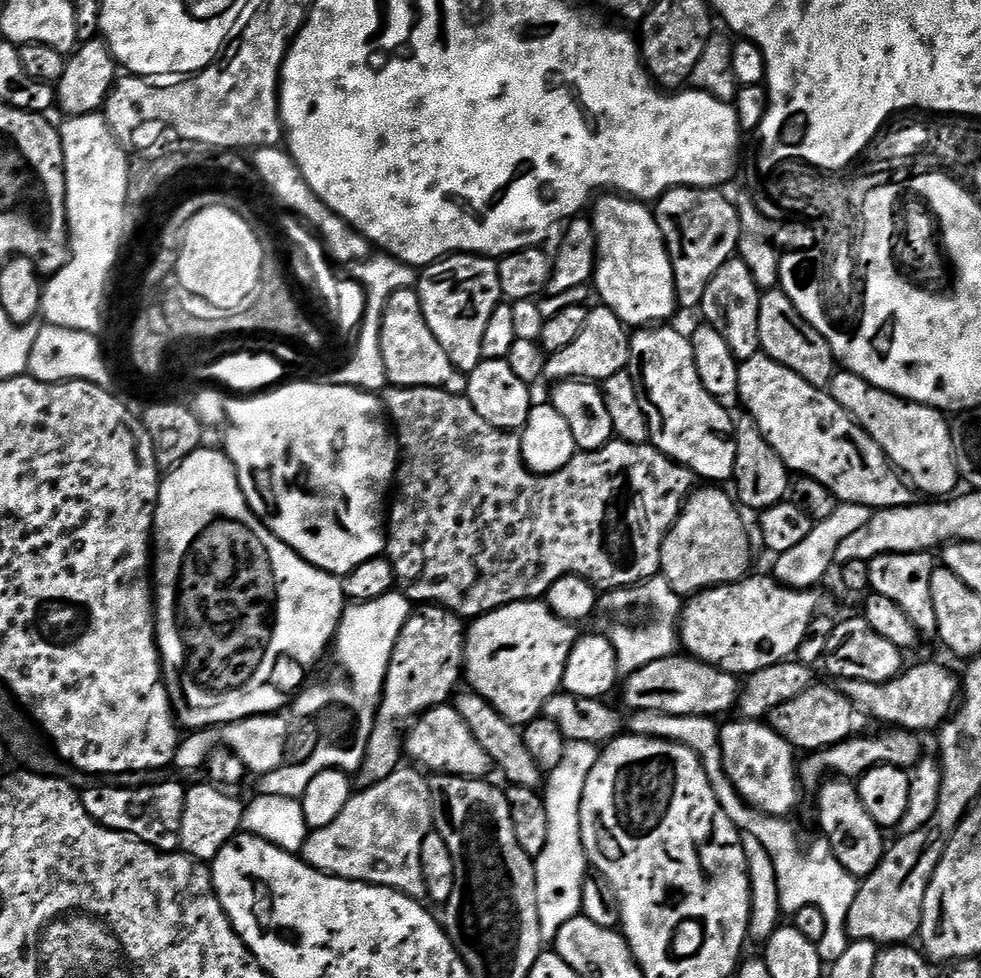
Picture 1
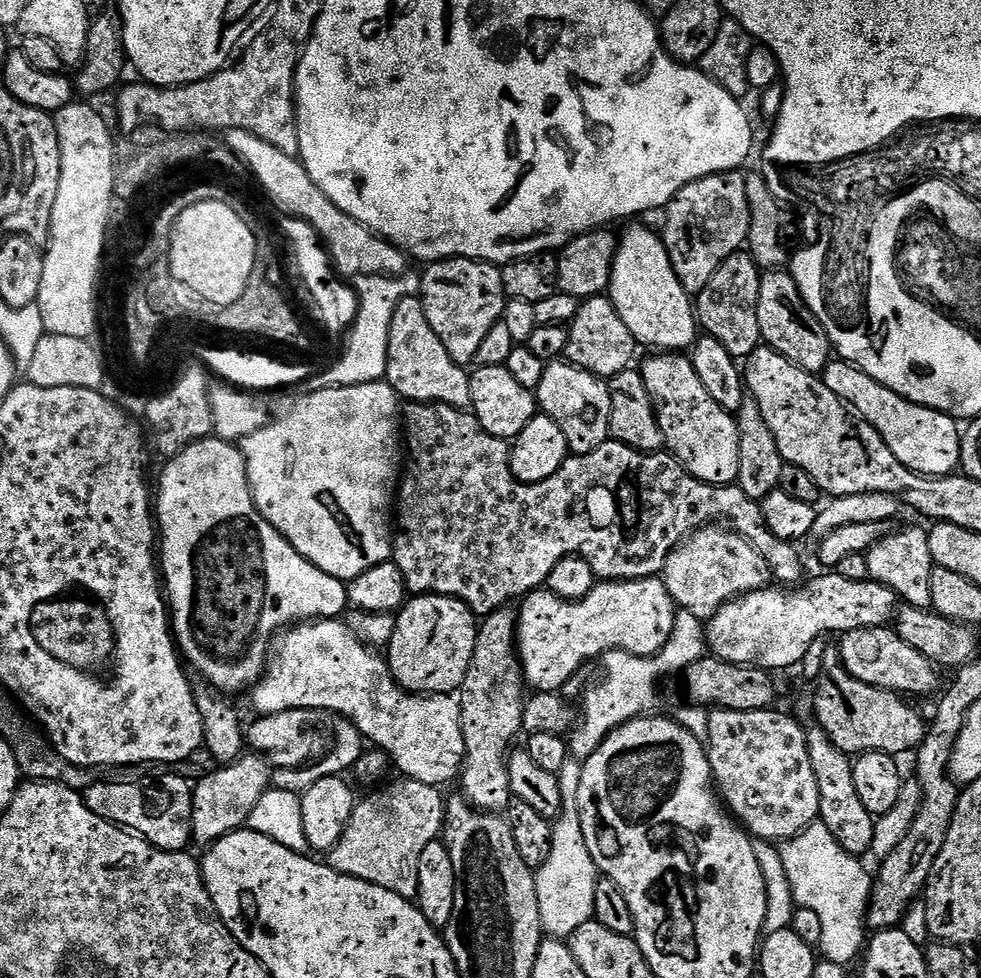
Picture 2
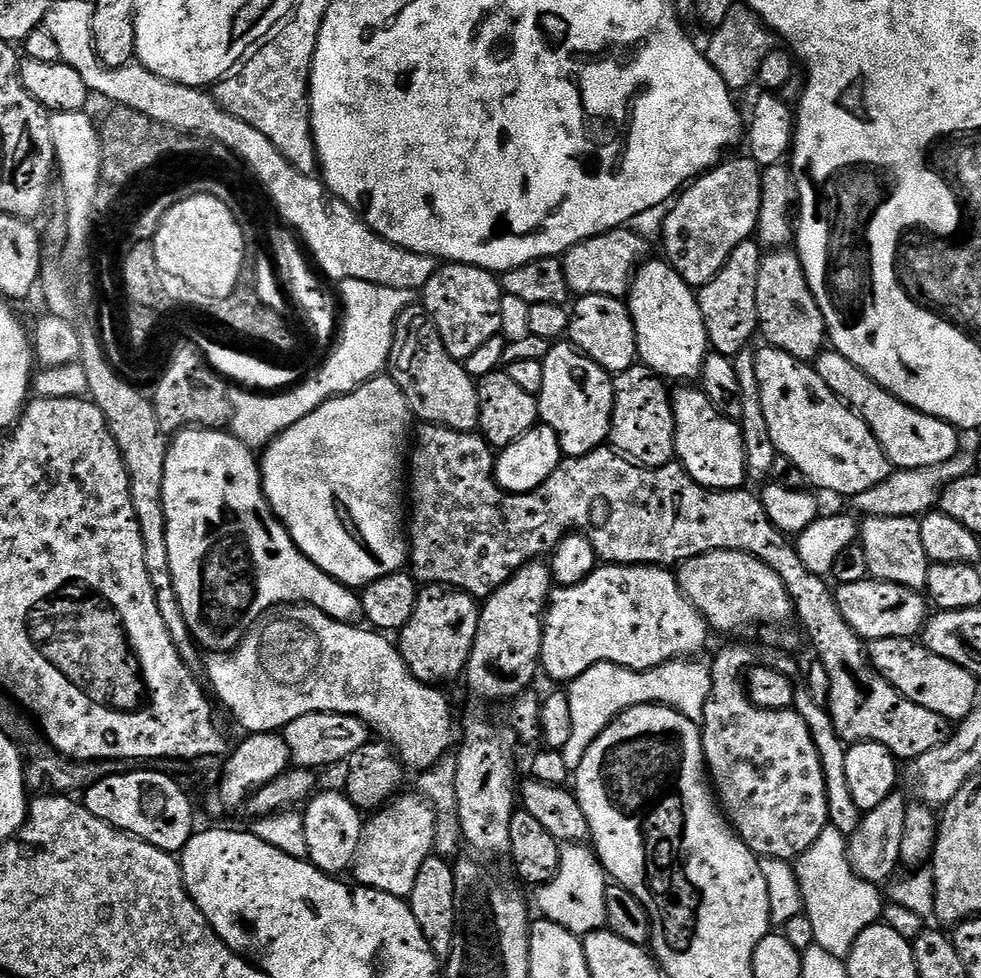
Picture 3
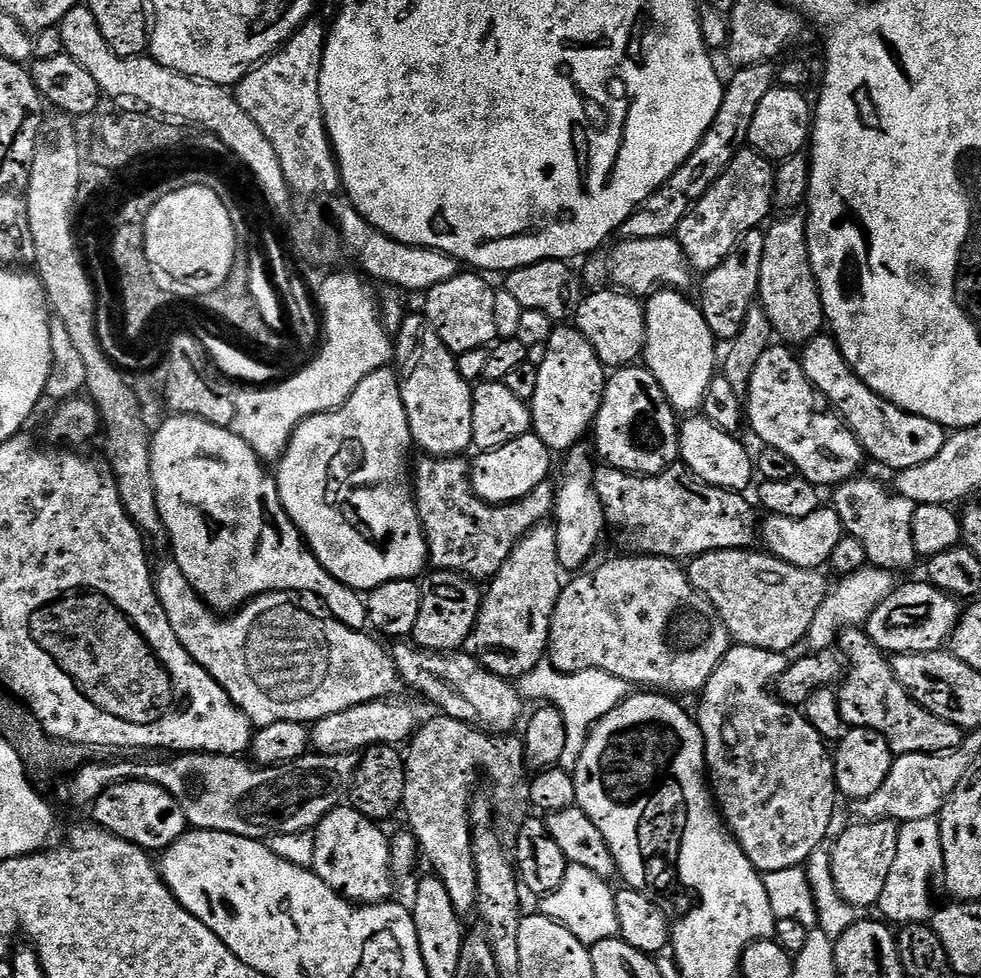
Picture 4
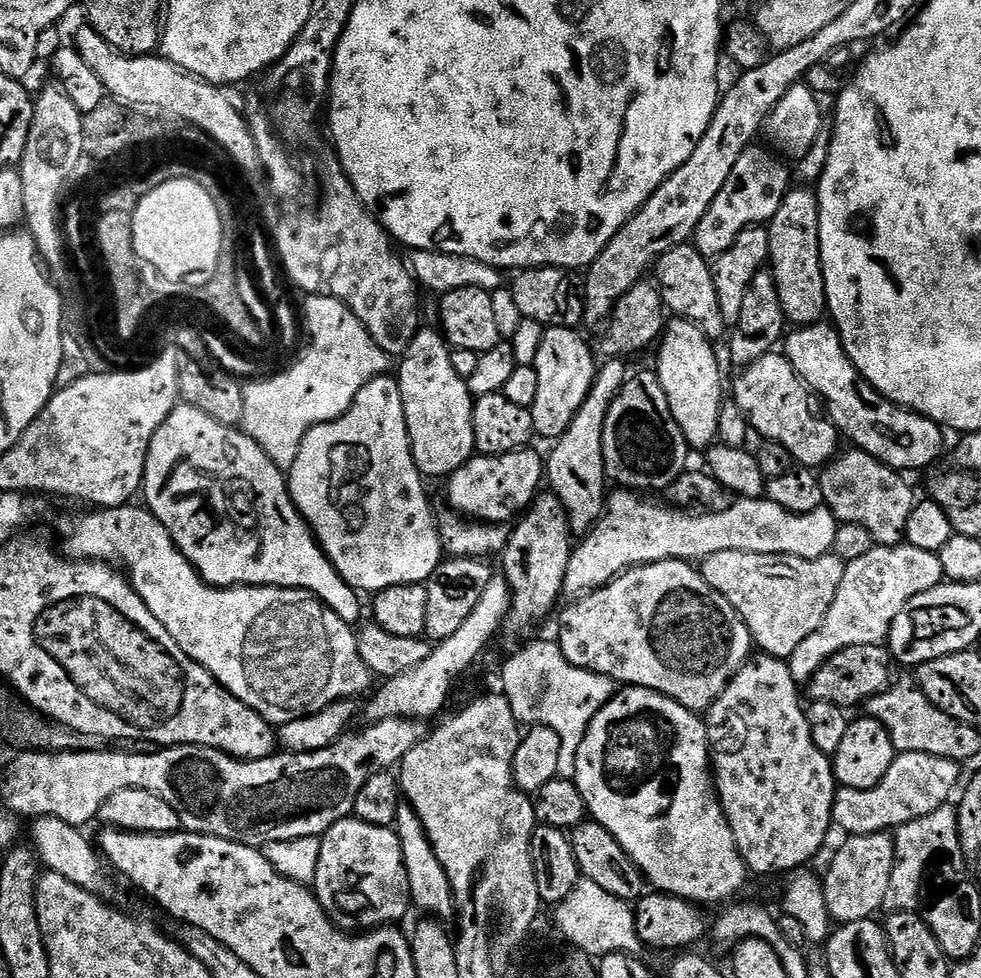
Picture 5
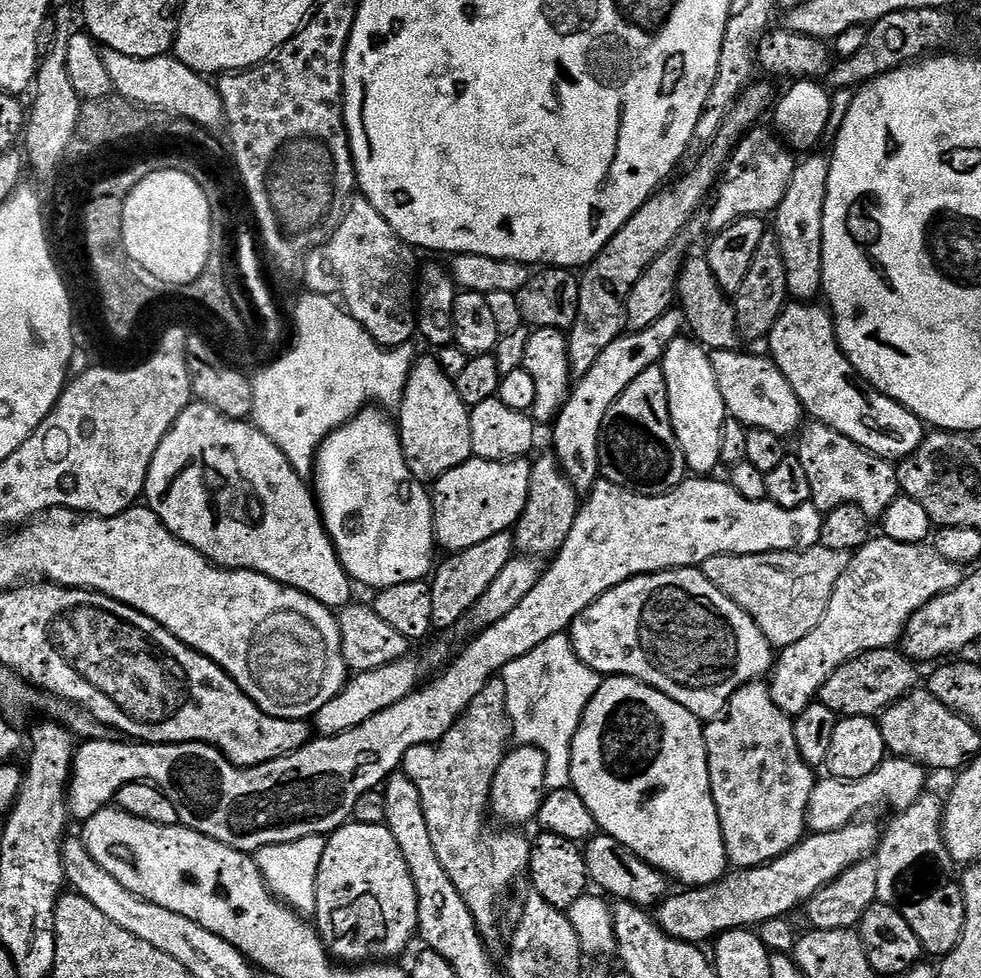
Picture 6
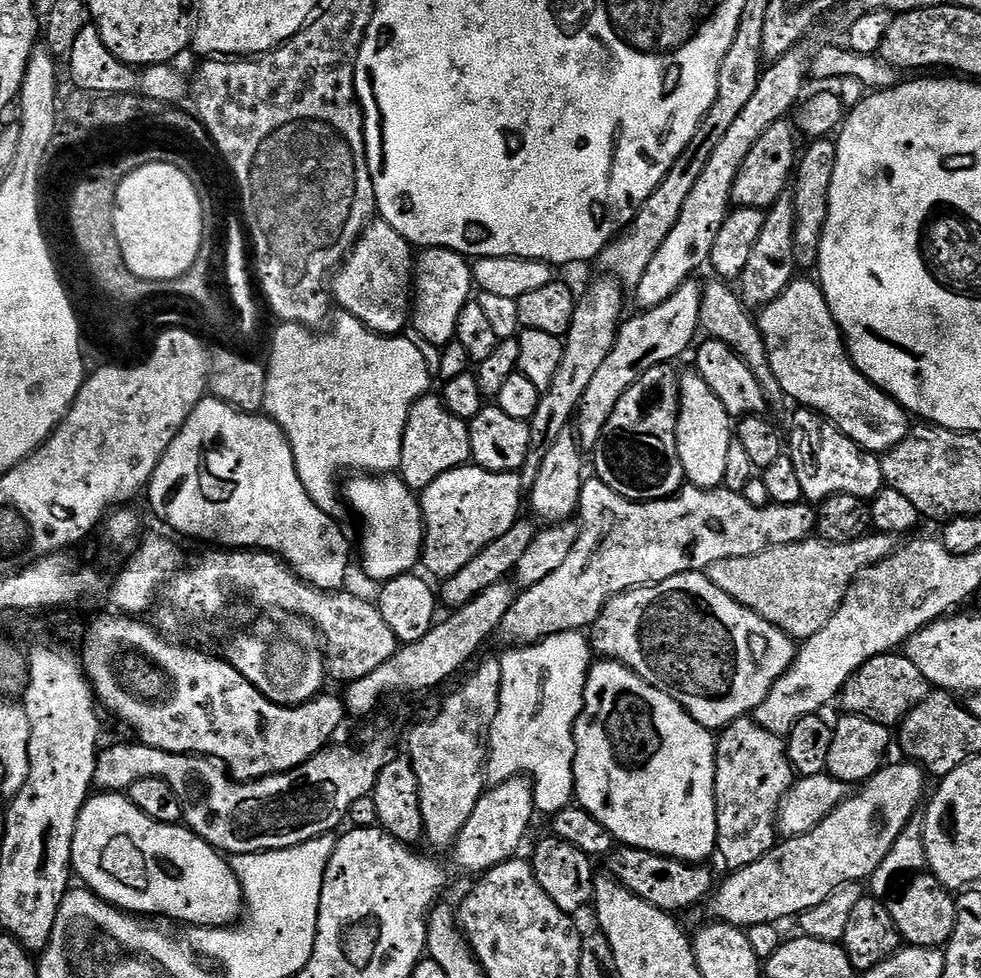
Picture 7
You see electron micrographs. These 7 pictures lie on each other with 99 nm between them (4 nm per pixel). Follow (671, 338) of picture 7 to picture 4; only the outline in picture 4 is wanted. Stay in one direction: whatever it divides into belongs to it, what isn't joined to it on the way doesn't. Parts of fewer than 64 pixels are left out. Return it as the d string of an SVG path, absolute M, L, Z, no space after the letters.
M580 447L569 448L563 457L564 477L560 480L560 488L558 484L555 489L554 527L558 538L558 562L568 574L579 573L585 567L583 564L595 554L606 529L604 507L594 487L594 463L587 450Z

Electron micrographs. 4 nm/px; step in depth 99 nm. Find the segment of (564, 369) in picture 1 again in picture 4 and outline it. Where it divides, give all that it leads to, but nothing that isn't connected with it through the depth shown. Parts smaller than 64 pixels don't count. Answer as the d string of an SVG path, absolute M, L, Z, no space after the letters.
M592 290L581 299L574 317L574 327L594 346L594 354L605 369L615 370L635 365L644 354L646 322L644 304L637 297L619 290Z

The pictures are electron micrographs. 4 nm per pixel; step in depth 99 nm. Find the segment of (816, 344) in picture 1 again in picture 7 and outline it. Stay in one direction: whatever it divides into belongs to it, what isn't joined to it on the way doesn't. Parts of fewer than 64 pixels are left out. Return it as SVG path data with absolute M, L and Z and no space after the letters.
M832 138L812 140L809 148L799 153L794 169L794 187L790 195L796 211L794 226L794 250L796 262L801 269L808 268L820 259L820 243L824 233L824 223L828 217L830 202L830 182L834 178L834 162L836 161L836 141Z

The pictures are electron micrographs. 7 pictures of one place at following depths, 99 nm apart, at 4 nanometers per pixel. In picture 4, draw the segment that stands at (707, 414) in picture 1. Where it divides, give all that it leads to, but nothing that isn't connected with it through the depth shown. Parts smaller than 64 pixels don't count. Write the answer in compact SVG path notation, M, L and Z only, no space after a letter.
M692 414L688 421L680 424L680 460L687 468L703 480L705 484L713 484L716 488L725 488L731 492L747 493L754 480L754 460L744 449L739 435L720 430L714 422L703 414Z

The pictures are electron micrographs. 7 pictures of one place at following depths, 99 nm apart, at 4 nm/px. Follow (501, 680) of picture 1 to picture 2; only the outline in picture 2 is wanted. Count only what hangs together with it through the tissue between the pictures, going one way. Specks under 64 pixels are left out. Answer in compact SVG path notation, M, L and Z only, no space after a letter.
M647 576L644 580L609 580L607 582L600 582L597 583L594 590L590 590L590 594L586 594L586 598L582 598L581 600L563 600L562 598L558 598L558 594L549 592L547 587L542 587L523 597L520 606L521 608L518 608L518 619L516 622L516 646L520 653L520 663L524 669L524 679L527 687L536 692L554 693L559 693L563 684L575 677L580 672L578 671L579 668L587 660L599 661L608 652L629 652L635 656L653 656L655 652L662 650L662 646L666 646L666 642L674 630L674 622L676 621L678 611L675 602L673 602L666 590L663 579L654 576Z

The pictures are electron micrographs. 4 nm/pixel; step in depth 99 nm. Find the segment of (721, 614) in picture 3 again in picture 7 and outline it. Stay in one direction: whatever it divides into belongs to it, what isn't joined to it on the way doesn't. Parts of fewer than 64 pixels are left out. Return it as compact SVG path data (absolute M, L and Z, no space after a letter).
M873 531L867 536L858 538L854 542L830 542L819 538L809 538L793 544L777 544L758 554L750 554L746 558L722 558L714 562L706 570L706 575L722 594L730 594L742 606L754 610L766 622L770 622L778 630L782 630L793 641L803 642L818 634L826 622L838 610L838 606L848 593L848 588L856 581L856 575L878 562L882 562L887 556L892 555L898 547L898 540L886 532Z

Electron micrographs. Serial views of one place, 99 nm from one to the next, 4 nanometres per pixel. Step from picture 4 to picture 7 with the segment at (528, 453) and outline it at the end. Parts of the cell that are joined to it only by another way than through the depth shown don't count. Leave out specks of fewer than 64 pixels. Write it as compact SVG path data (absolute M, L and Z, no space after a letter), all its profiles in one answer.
M465 466L434 478L434 482L419 493L418 499L422 517L423 571L429 577L447 578L458 574L470 558L514 526L521 515L522 480L515 472L488 472L485 468Z

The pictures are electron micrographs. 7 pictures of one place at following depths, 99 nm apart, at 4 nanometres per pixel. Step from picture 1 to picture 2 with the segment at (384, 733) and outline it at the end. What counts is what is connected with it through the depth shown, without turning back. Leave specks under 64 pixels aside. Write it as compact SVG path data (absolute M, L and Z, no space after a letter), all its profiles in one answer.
M413 595L395 617L394 634L386 645L386 659L392 677L400 688L412 695L451 695L459 691L464 684L479 632L478 618L468 604L448 595Z

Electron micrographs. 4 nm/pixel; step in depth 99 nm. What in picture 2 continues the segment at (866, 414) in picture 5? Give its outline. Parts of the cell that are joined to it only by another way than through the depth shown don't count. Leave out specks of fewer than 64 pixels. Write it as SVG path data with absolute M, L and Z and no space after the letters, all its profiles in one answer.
M836 358L829 362L822 379L849 409L855 410L874 426L874 430L878 430L878 434L882 434L886 446L894 450L894 458L898 458L902 466L920 476L951 476L960 468L962 428L953 417L902 398L847 360Z

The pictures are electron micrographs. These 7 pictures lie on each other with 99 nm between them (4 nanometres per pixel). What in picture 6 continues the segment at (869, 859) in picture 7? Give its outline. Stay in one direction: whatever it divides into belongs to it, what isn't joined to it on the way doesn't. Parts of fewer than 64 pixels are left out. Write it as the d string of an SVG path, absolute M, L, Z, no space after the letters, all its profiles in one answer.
M864 823L848 824L842 830L833 832L805 835L800 844L794 846L794 850L782 854L776 860L771 860L769 864L763 864L757 868L737 868L729 871L722 879L714 881L713 884L702 884L691 890L680 890L684 892L678 893L677 896L676 893L669 894L654 909L656 924L667 936L672 936L675 940L681 940L687 944L700 946L705 943L703 940L715 941L717 938L723 937L725 932L752 930L762 922L770 922L770 918L787 917L792 914L788 912L794 911L799 904L800 907L807 905L811 896L832 884L843 872L850 870L850 866L869 859L875 853L882 835L881 829Z

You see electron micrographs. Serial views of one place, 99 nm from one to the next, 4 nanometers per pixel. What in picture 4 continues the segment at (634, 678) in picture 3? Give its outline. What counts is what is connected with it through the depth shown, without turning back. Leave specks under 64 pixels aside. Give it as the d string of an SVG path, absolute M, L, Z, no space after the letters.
M541 662L525 676L520 677L518 691L525 701L553 704L562 714L566 722L566 750L562 750L559 767L575 773L576 764L580 760L593 726L627 698L630 694L630 686L614 674L606 674L606 670L560 672L553 664Z

